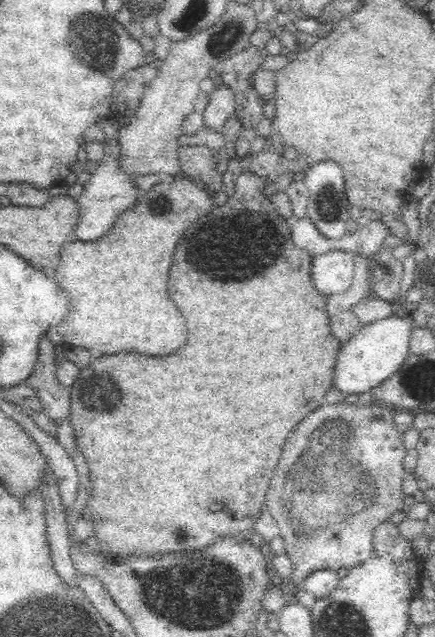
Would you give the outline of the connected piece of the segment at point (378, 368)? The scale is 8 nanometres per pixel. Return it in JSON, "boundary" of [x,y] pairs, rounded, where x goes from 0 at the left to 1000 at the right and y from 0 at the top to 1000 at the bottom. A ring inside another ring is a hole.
{"boundary":[[[933,490],[901,495],[878,504],[837,510],[795,535],[777,554],[763,584],[763,604],[791,620],[837,620],[885,603],[920,582],[938,560],[940,532],[949,509]]]}

